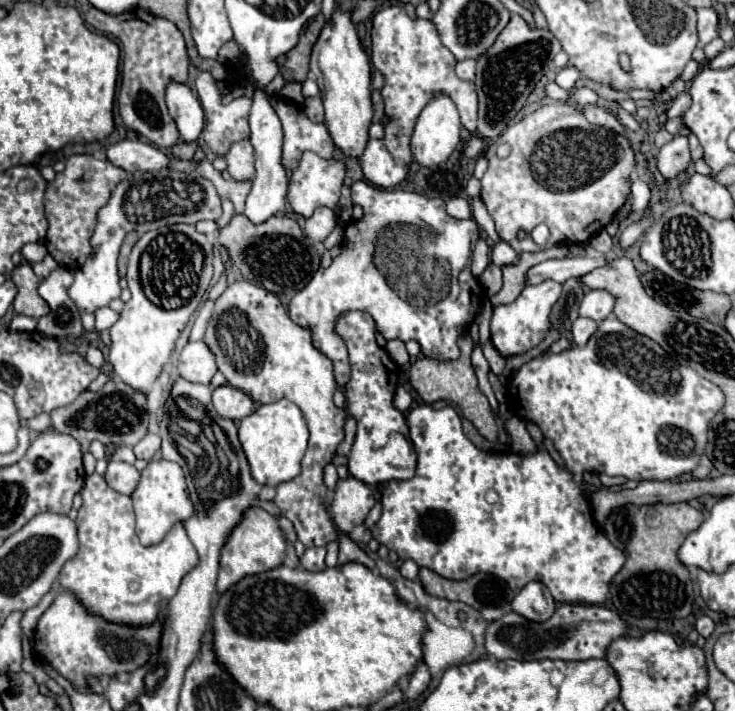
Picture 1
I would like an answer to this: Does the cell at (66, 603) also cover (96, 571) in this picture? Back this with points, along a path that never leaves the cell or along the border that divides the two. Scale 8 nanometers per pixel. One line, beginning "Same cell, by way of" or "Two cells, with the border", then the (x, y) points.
Two cells, with the border (60, 590), (67, 590), (74, 594), (78, 602), (86, 608), (88, 614), (100, 616), (106, 622), (121, 625)

